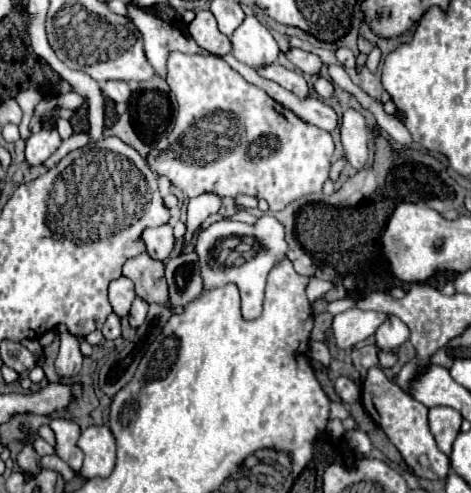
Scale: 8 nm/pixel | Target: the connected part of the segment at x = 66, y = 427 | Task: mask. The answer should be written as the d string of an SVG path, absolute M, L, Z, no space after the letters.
M53 419L51 429L57 435L57 443L55 443L55 455L61 457L75 473L79 473L81 465L83 465L83 451L77 447L77 439L79 439L79 425L67 419Z

